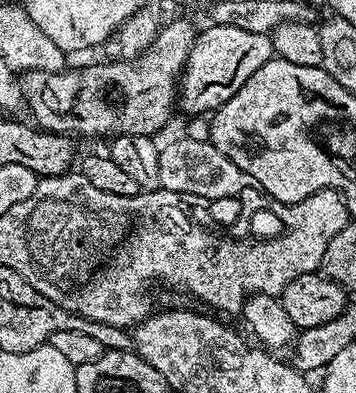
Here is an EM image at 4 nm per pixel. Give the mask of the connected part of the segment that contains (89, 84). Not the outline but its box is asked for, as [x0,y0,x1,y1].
[18,20,198,138]

